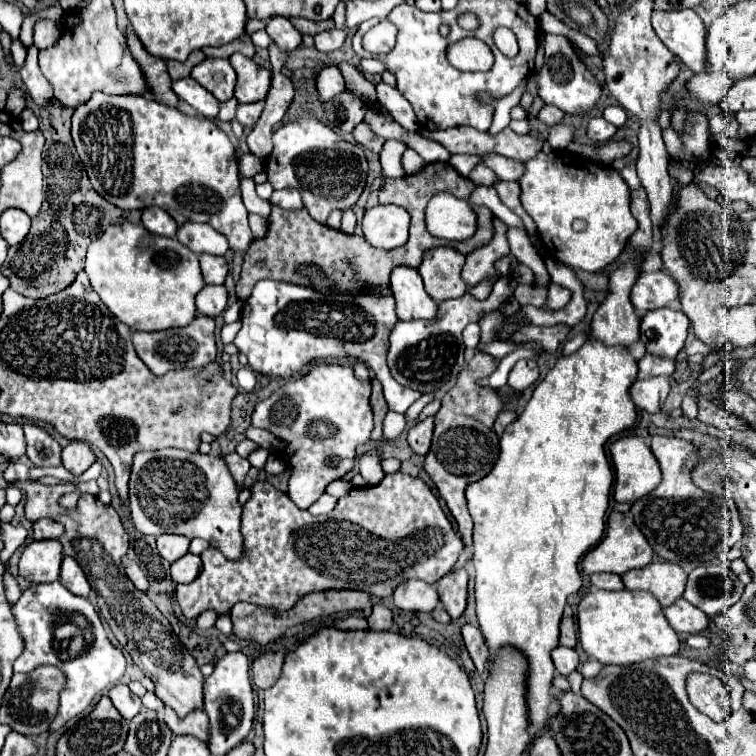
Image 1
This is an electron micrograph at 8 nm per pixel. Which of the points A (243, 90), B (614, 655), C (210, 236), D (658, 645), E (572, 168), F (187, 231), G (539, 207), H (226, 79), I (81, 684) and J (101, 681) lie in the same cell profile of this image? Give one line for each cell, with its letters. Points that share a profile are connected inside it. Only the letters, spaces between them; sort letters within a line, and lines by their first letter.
A
B D
C F
E G
H
I J

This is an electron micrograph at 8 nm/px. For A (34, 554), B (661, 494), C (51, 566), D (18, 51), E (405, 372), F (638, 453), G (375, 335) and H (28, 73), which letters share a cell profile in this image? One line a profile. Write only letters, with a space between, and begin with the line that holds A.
A C
B
D
E
F
G
H

